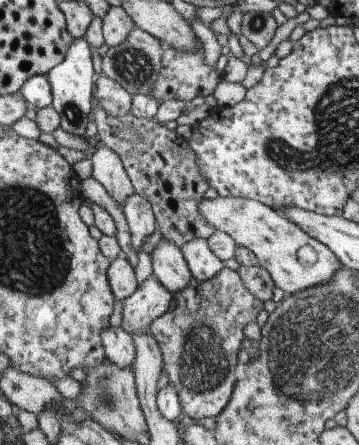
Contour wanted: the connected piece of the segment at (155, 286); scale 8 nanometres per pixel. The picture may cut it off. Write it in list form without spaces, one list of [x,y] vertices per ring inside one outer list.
[[[154,277],[138,283],[131,296],[124,298],[121,311],[121,328],[131,336],[150,334],[149,325],[169,306],[171,293]]]

